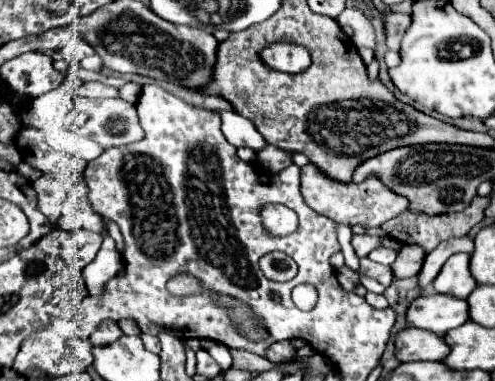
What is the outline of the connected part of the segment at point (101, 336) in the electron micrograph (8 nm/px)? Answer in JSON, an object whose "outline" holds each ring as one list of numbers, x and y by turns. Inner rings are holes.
{"outline":[[105,319,97,327,97,331,91,333,89,339,91,339,93,345,103,345,103,343,113,343,115,339,119,339,119,335,123,335,123,331,119,329,119,325,113,319]]}

